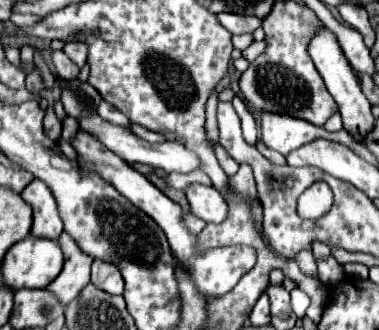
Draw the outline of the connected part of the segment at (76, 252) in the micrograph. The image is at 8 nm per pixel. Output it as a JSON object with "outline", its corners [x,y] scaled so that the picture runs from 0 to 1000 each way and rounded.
{"outline":[[[174,703],[158,709],[153,739],[169,764],[169,812],[148,836],[148,848],[127,861],[127,879],[137,879],[174,927],[237,855],[237,800],[248,782],[222,770],[216,752]]]}

